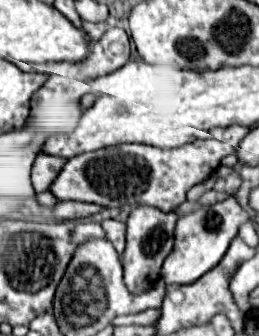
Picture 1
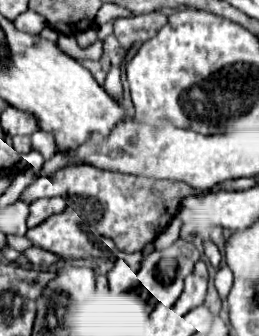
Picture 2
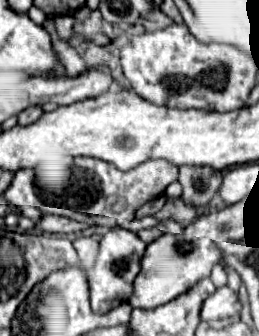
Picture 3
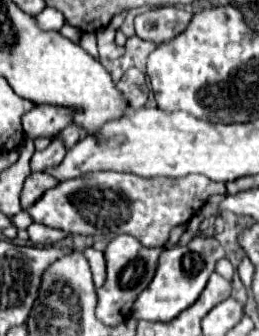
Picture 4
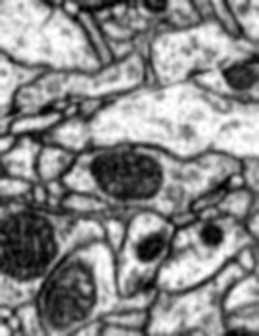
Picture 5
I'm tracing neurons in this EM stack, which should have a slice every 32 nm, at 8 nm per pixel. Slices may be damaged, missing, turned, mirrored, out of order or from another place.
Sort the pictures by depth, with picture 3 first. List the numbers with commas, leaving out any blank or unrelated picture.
3, 5, 1, 4, 2

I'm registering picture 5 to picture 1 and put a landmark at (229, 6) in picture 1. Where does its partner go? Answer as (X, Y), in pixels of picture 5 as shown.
(250, 47)

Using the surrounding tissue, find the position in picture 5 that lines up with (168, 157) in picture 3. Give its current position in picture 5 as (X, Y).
(230, 149)

